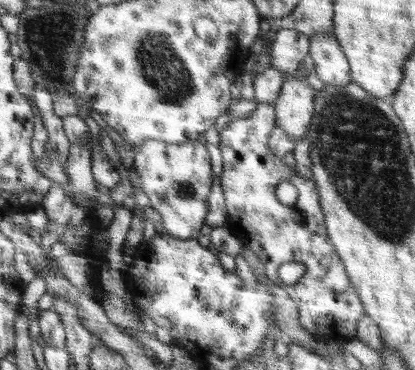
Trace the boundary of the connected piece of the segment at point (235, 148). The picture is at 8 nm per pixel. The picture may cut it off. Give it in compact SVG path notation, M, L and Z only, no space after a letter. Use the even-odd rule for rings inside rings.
M258 102L256 110L246 118L240 119L232 119L226 128L219 132L220 137L220 144L218 144L219 149L222 153L222 162L223 162L223 171L222 174L219 176L222 185L222 192L224 192L224 200L225 200L225 208L227 212L227 223L226 228L232 231L232 233L240 240L240 242L250 249L253 254L256 254L256 257L260 260L260 263L264 265L266 277L272 281L274 284L281 286L286 290L286 292L290 295L290 298L294 301L296 305L298 314L299 314L299 323L300 327L303 330L306 330L306 333L310 334L310 336L316 338L316 341L343 341L346 340L347 337L354 337L356 336L356 330L359 323L359 320L365 314L362 302L358 298L355 289L351 286L350 280L348 279L346 270L340 261L338 253L336 252L336 248L332 245L330 238L328 237L327 230L325 228L325 219L323 211L321 210L318 198L318 189L316 186L316 179L312 177L301 177L297 174L294 166L288 166L281 157L272 154L272 151L269 149L268 146L268 139L271 135L272 130L275 127L275 108L273 104L266 104L265 102ZM280 182L290 182L292 186L296 186L298 189L298 198L295 204L292 206L284 206L278 201L276 197L276 186L280 184ZM294 262L294 263L302 263L306 267L305 274L296 282L294 285L285 285L282 280L279 278L278 269L283 264Z

